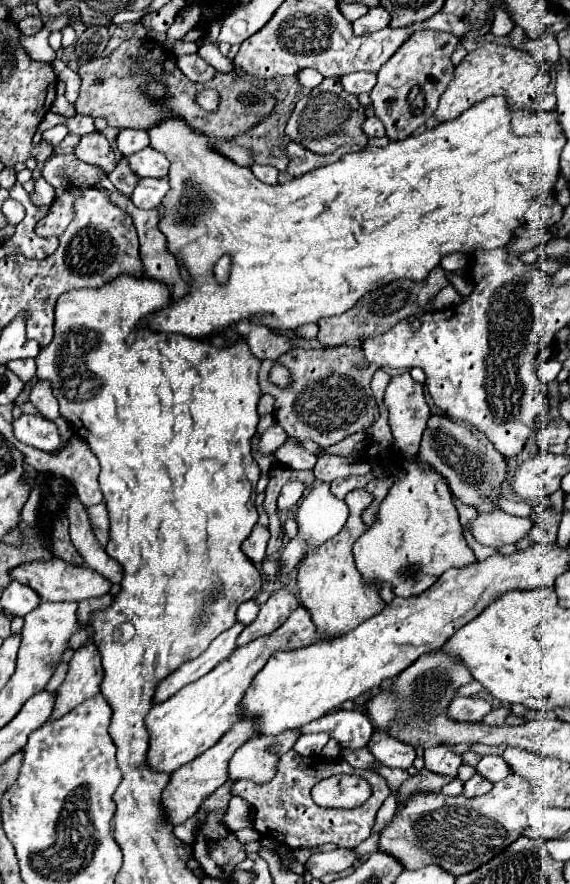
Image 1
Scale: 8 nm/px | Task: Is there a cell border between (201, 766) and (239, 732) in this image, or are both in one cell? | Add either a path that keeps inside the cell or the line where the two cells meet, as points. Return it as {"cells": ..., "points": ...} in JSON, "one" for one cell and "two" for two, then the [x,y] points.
{"cells":"one","points":[[231,748]]}

